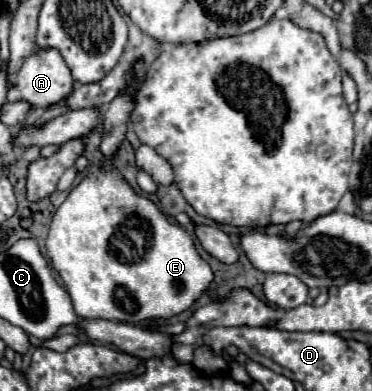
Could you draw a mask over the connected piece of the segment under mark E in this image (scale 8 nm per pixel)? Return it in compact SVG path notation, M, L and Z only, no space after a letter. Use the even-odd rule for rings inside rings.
M111 165L105 171L87 175L71 189L51 221L47 255L73 301L75 313L83 319L111 319L131 325L169 319L187 311L213 283L213 271L199 257L189 233L171 223L153 201L137 195Z

